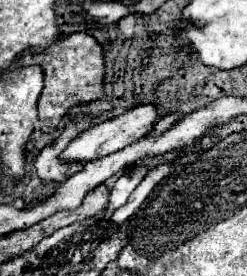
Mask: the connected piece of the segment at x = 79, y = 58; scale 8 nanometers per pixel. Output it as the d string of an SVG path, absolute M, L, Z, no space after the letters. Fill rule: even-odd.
M84 32L68 35L40 53L22 53L18 63L40 65L44 69L44 89L38 99L38 117L42 131L56 129L72 105L94 101L104 93L104 51L94 37Z

